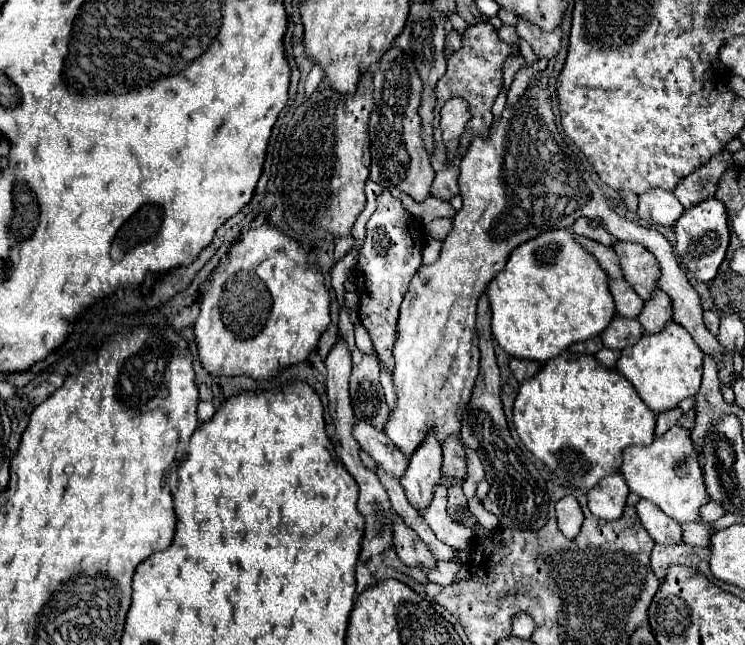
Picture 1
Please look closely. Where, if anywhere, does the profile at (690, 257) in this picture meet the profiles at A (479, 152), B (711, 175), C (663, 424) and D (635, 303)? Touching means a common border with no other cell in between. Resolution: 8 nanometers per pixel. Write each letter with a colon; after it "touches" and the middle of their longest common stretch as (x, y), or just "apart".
A: touches (679, 259)
B: touches (699, 201)
C: apart
D: apart

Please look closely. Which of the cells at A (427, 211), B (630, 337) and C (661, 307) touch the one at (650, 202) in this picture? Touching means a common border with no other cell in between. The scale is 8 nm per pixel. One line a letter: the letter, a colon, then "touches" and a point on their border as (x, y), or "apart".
A: apart
B: apart
C: apart

